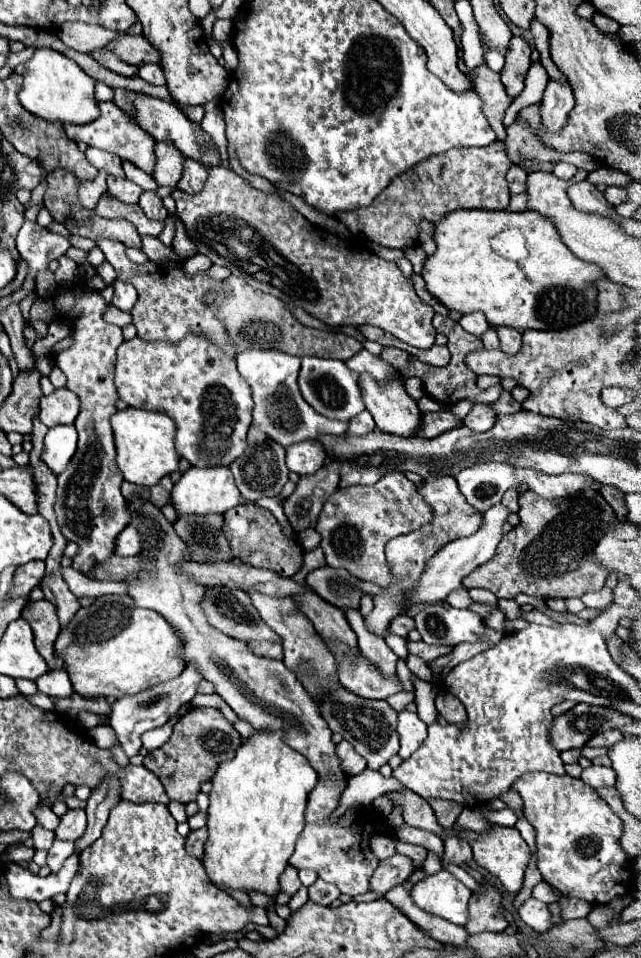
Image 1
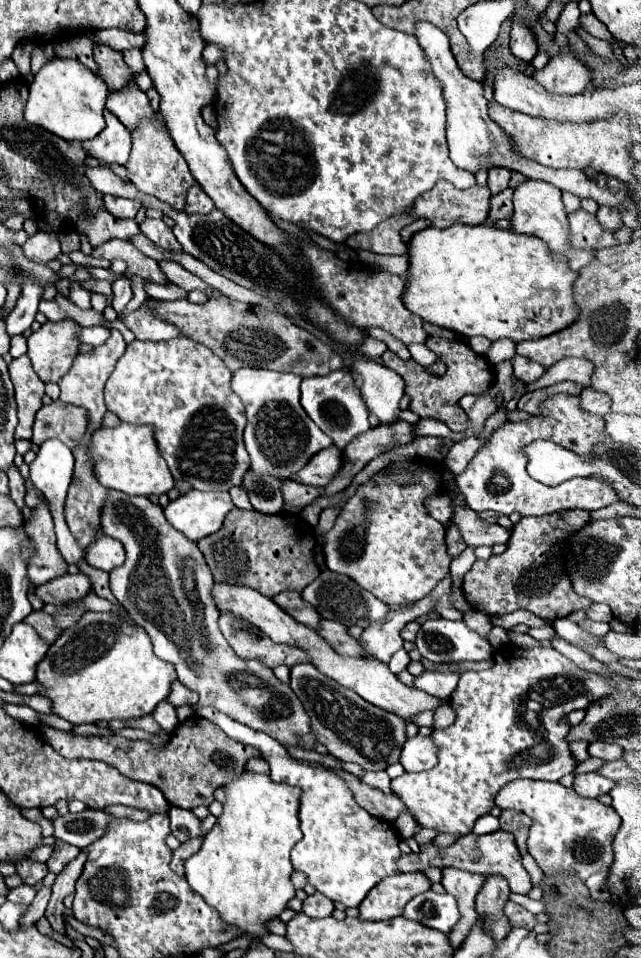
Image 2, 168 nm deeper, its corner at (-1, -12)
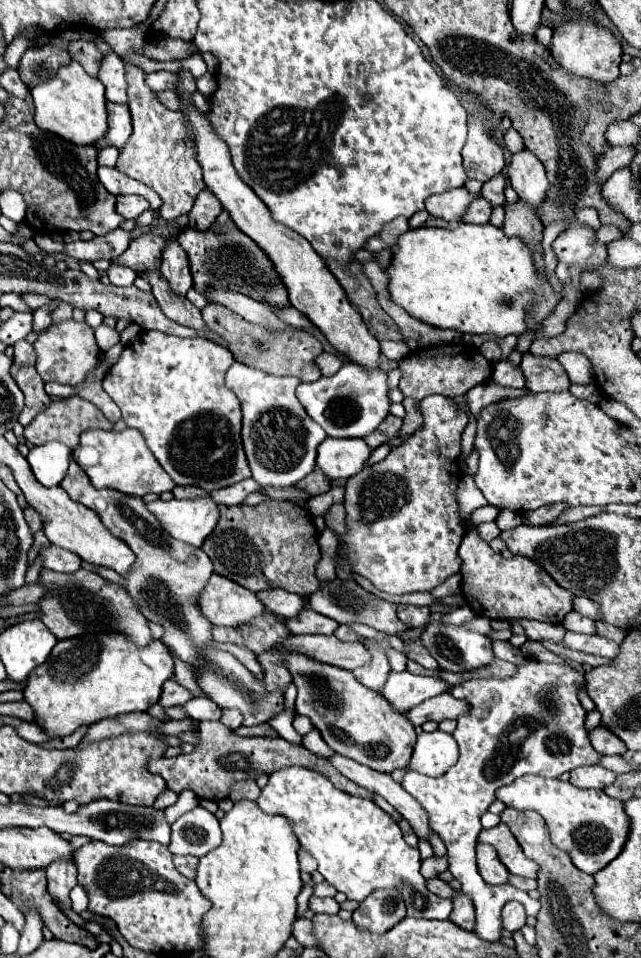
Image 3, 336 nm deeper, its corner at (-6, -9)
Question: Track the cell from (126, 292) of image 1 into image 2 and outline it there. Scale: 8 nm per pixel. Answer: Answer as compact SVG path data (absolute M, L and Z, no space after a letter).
M120 277L112 283L112 289L114 289L114 301L112 301L112 307L116 309L116 313L120 313L126 303L132 299L132 287L130 287L130 281L126 277Z

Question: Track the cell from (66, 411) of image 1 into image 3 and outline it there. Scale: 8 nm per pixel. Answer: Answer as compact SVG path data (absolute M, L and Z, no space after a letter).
M71 396L71 398L61 398L61 400L53 400L51 406L47 410L43 410L41 414L35 416L35 420L25 428L25 438L27 442L39 446L51 440L59 440L63 444L67 444L71 450L75 450L75 446L79 444L79 436L85 430L91 428L103 428L103 430L113 430L113 424L101 414L101 410L97 406L93 406L91 402Z

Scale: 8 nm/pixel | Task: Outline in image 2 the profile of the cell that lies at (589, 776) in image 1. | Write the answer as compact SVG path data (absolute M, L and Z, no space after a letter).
M582 773L582 775L574 775L574 791L582 797L598 797L604 793L610 793L610 789L616 783L612 779L602 777L600 773Z

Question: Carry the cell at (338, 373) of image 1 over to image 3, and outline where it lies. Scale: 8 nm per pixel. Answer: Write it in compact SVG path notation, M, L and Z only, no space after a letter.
M345 362L343 368L333 376L323 376L317 382L299 384L297 398L301 400L307 414L331 438L363 438L375 432L389 414L387 374L383 370L367 372L353 362Z

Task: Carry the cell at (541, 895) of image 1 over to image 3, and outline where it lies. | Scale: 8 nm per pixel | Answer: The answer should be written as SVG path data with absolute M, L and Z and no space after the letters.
M525 660L523 664L517 666L517 672L509 678L489 678L489 680L469 680L463 684L457 684L451 688L451 694L459 700L465 700L471 710L463 716L457 718L457 728L453 732L457 744L459 744L459 760L455 766L451 766L443 776L431 778L423 776L419 772L405 772L403 776L403 790L409 792L427 812L429 816L429 826L443 838L447 846L447 858L449 858L449 872L461 882L461 890L471 896L477 912L475 920L475 934L485 940L485 942L497 942L501 940L501 910L505 902L517 900L525 906L527 916L537 916L539 912L539 900L531 898L527 892L505 884L505 886L489 886L481 880L475 864L475 846L477 846L477 836L481 832L481 822L479 818L487 812L487 808L495 802L495 790L511 784L519 776L525 774L537 774L537 776L547 776L547 778L559 778L563 772L571 772L579 766L585 764L597 764L601 758L599 752L595 752L589 744L587 730L585 730L585 710L581 708L577 694L585 690L587 680L585 676L567 666L567 664L549 664L549 662L539 662L539 660Z

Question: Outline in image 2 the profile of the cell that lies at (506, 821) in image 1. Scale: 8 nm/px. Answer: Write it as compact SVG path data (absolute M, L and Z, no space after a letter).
M490 813L488 815L482 815L478 821L476 821L476 825L474 825L474 833L494 833L494 831L498 831L500 829L500 825L498 825L498 817L492 817Z

